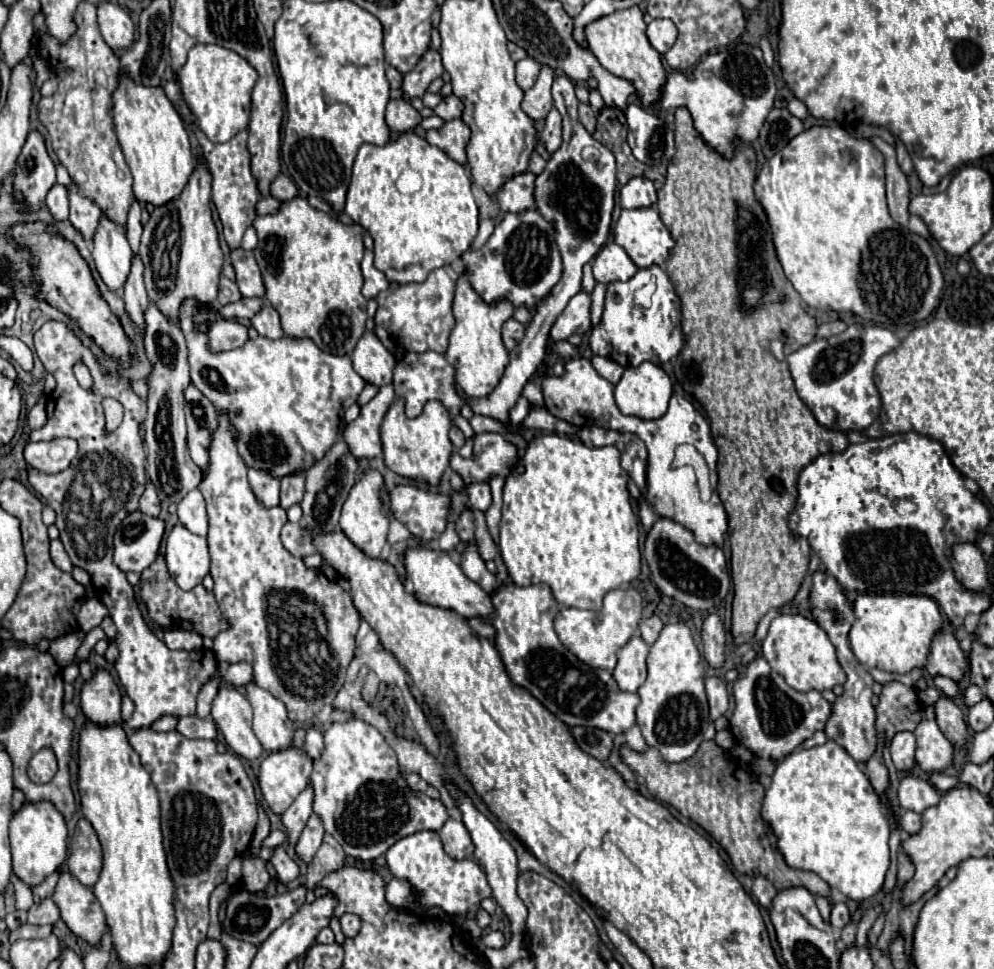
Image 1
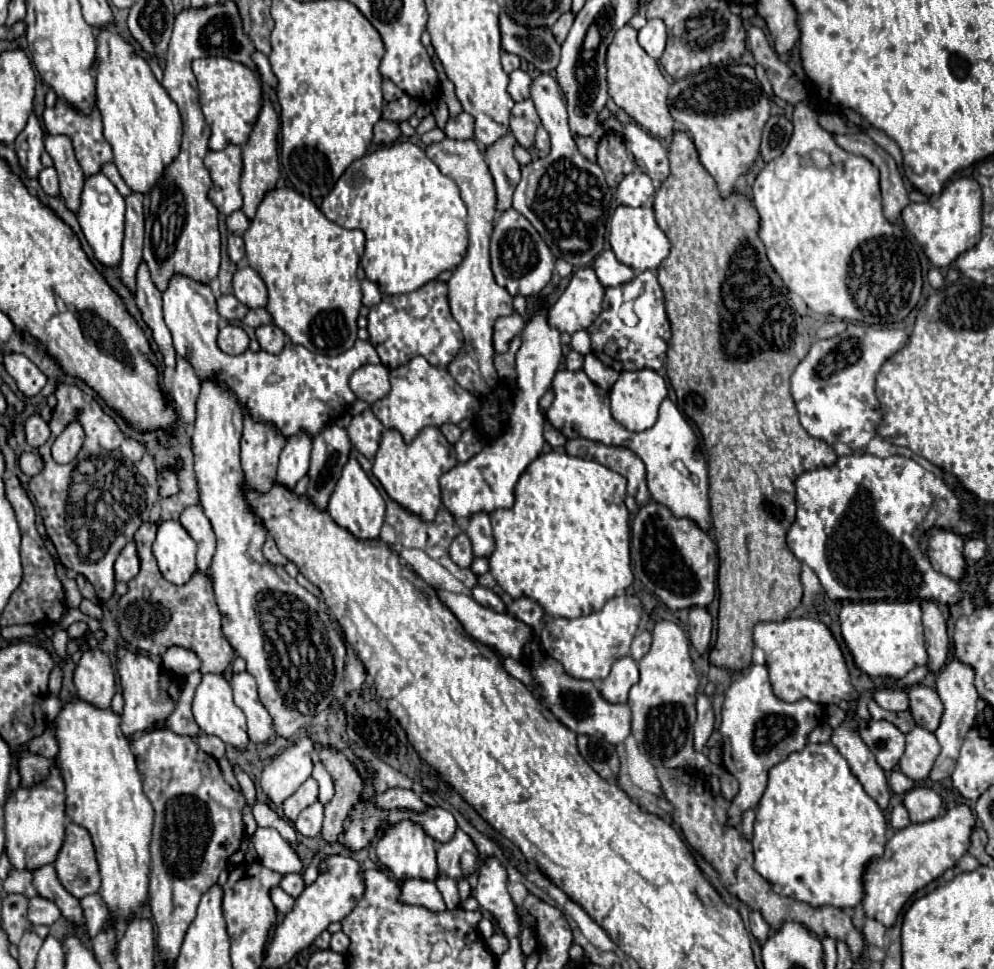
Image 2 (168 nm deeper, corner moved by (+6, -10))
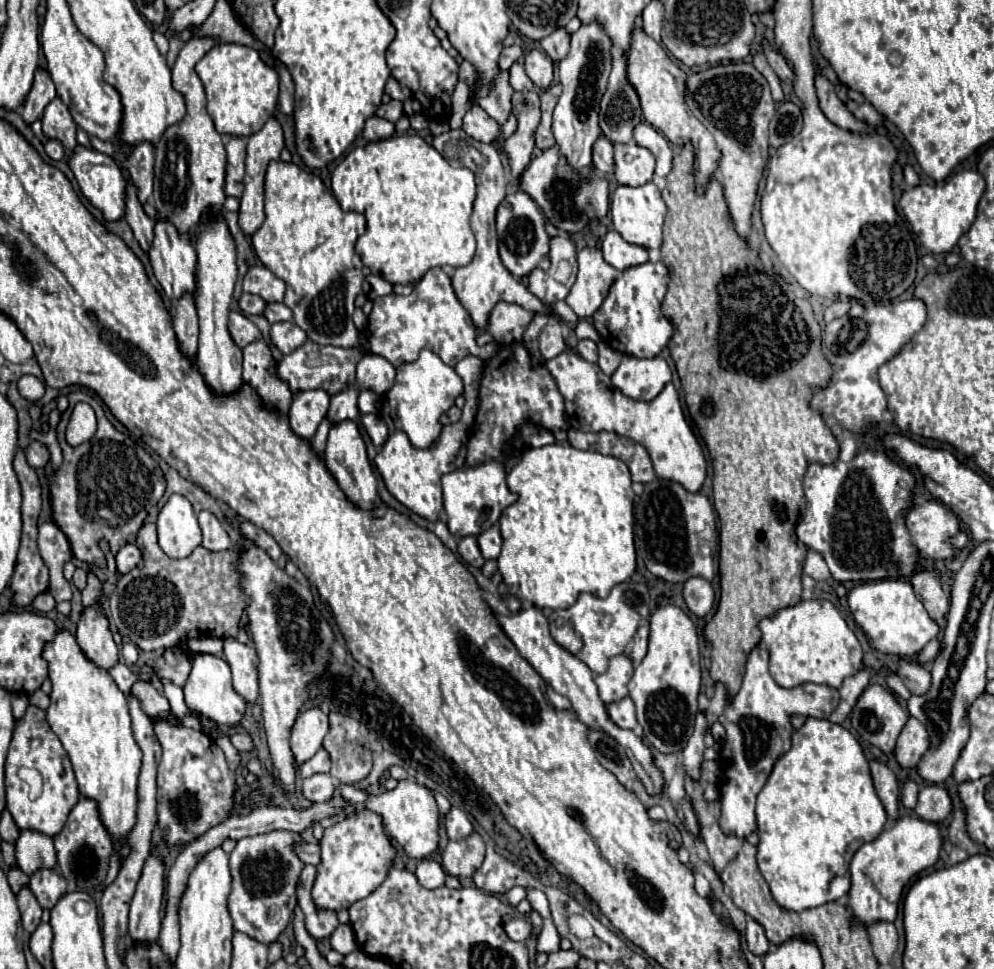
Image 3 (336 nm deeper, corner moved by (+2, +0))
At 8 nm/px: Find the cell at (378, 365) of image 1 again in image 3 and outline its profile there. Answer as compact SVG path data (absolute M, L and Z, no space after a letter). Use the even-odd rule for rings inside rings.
M367 353L357 363L357 383L377 395L387 393L395 383L395 367L381 355Z

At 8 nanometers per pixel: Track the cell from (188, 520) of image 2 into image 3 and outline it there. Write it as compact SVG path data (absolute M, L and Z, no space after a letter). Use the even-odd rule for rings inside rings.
M211 511L199 513L199 525L201 525L201 531L203 531L203 547L205 549L209 549L209 551L233 549L233 541L227 535L225 525Z

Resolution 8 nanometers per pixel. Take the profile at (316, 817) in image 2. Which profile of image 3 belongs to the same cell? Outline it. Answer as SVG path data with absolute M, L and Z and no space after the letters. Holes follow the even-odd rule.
M325 773L313 775L309 779L303 779L301 793L311 803L323 803L323 801L333 797L333 793L335 793L335 781L333 781L331 775L325 775Z

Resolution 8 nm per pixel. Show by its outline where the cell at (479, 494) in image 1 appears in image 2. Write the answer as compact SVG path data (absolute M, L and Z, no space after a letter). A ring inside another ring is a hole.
M477 513L475 517L471 517L465 533L469 535L469 539L473 543L475 557L489 557L493 553L495 541L493 541L493 531L491 531L487 513Z

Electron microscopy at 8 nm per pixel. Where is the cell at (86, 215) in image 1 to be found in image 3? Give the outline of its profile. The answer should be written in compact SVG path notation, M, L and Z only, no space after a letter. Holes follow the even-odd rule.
M55 97L47 105L41 123L43 123L45 137L47 139L59 139L67 151L65 157L69 159L71 151L75 151L75 147L77 147L77 125L75 125L67 105L59 97Z

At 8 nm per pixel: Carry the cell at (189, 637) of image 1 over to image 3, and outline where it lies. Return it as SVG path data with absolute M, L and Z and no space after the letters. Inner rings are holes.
M207 637L207 639L189 639L185 643L185 647L189 651L203 651L203 653L211 653L211 655L221 655L223 651L223 639L213 639L213 637Z

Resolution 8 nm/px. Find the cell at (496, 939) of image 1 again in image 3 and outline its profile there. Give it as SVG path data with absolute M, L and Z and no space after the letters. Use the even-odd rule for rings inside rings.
M513 917L505 923L505 933L511 941L527 941L531 935L531 925L523 917Z

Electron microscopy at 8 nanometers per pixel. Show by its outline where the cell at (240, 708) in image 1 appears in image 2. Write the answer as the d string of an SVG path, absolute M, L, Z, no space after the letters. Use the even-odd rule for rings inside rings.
M203 673L201 675L201 683L195 689L195 697L193 697L191 709L193 709L195 723L201 727L203 733L215 735L221 741L225 741L227 745L233 745L237 749L245 749L247 747L247 743L249 743L247 721L243 717L243 711L233 703L231 685L225 681L223 675L215 675L215 673Z

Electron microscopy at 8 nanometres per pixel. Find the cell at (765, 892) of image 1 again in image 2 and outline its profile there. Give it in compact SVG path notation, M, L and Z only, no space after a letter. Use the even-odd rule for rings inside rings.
M751 911L751 915L749 915L749 931L751 931L751 935L753 935L757 941L761 941L761 943L767 941L771 929L769 929L769 925L763 921L763 917L761 917L759 911Z

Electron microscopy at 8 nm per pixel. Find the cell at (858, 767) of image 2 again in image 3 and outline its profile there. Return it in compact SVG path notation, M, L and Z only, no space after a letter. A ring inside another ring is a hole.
M869 761L869 767L871 767L871 777L875 783L877 795L883 803L889 819L895 819L897 809L899 809L899 783L897 783L897 779L895 779L893 771L879 761Z

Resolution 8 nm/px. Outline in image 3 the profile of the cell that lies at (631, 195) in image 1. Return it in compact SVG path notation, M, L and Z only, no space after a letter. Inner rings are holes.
M615 143L615 177L619 185L641 187L651 181L655 157L649 149L631 143Z

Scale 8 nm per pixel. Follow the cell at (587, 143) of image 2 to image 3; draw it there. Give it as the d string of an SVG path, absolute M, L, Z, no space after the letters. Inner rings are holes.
M599 137L593 145L593 165L601 173L613 173L613 145L605 137Z

